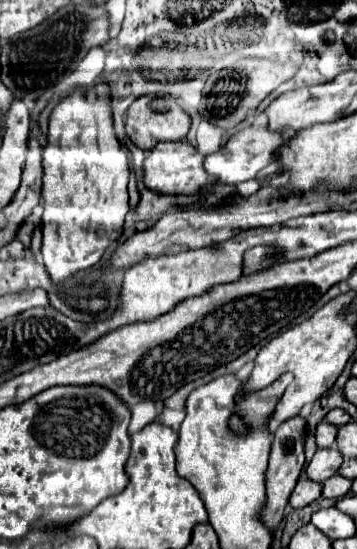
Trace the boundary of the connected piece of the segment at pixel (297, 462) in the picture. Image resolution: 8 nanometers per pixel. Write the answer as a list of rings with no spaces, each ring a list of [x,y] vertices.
[[[294,416],[290,420],[286,420],[284,424],[278,426],[278,430],[274,434],[270,464],[268,464],[268,472],[266,472],[268,500],[266,500],[266,508],[264,508],[264,524],[272,530],[280,524],[284,508],[288,504],[288,498],[290,498],[290,494],[298,482],[298,476],[304,468],[304,436],[306,436],[306,418],[304,416]]]

